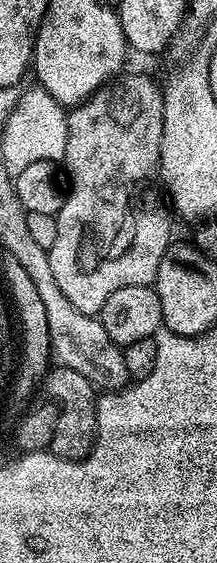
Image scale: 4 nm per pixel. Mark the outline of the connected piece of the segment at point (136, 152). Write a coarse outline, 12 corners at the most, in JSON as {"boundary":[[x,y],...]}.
{"boundary":[[126,77],[67,113],[47,250],[77,311],[154,286],[173,241],[163,95]]}

